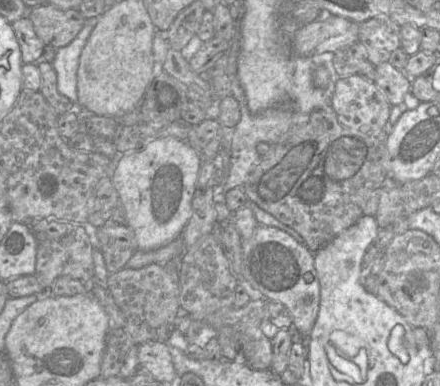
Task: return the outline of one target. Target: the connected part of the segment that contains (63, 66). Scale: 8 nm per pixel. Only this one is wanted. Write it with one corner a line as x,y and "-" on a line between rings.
98,17
88,18
78,35
66,46
57,48
52,67
57,75
58,92
81,111
77,95
77,72
81,52
96,25

